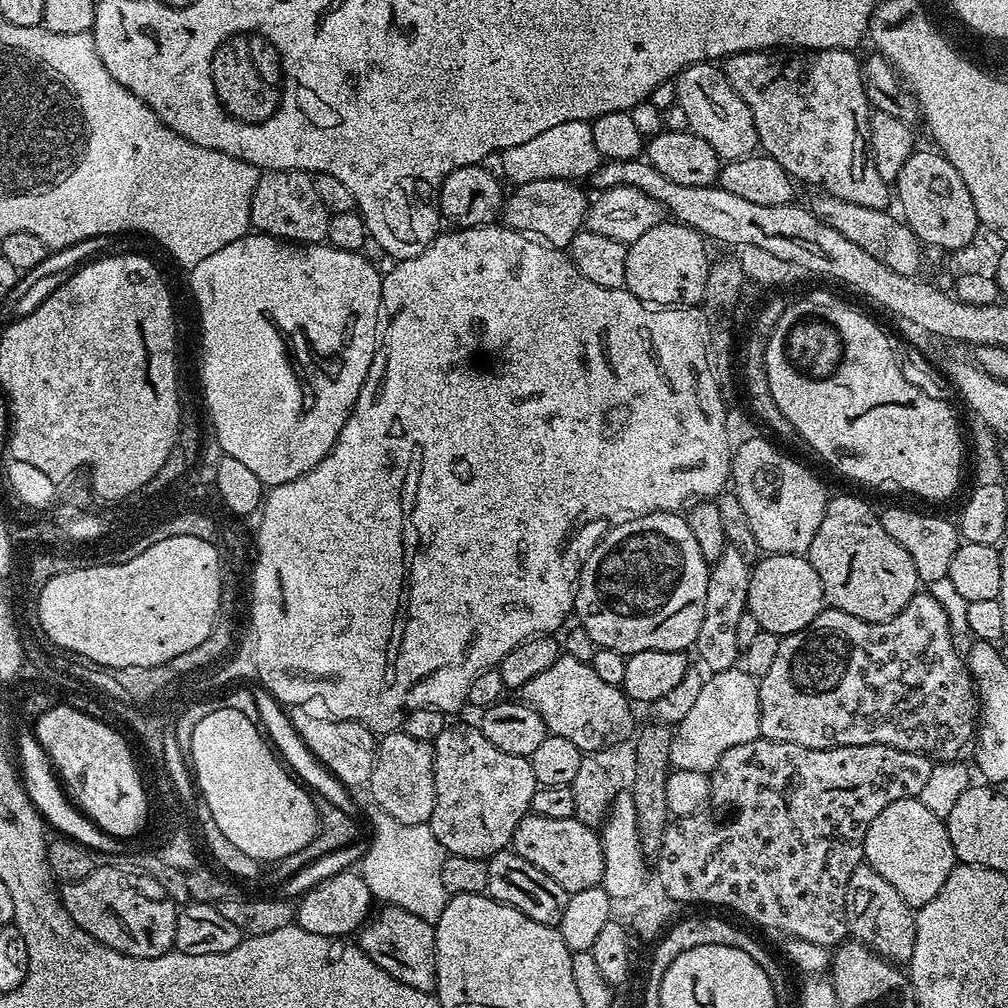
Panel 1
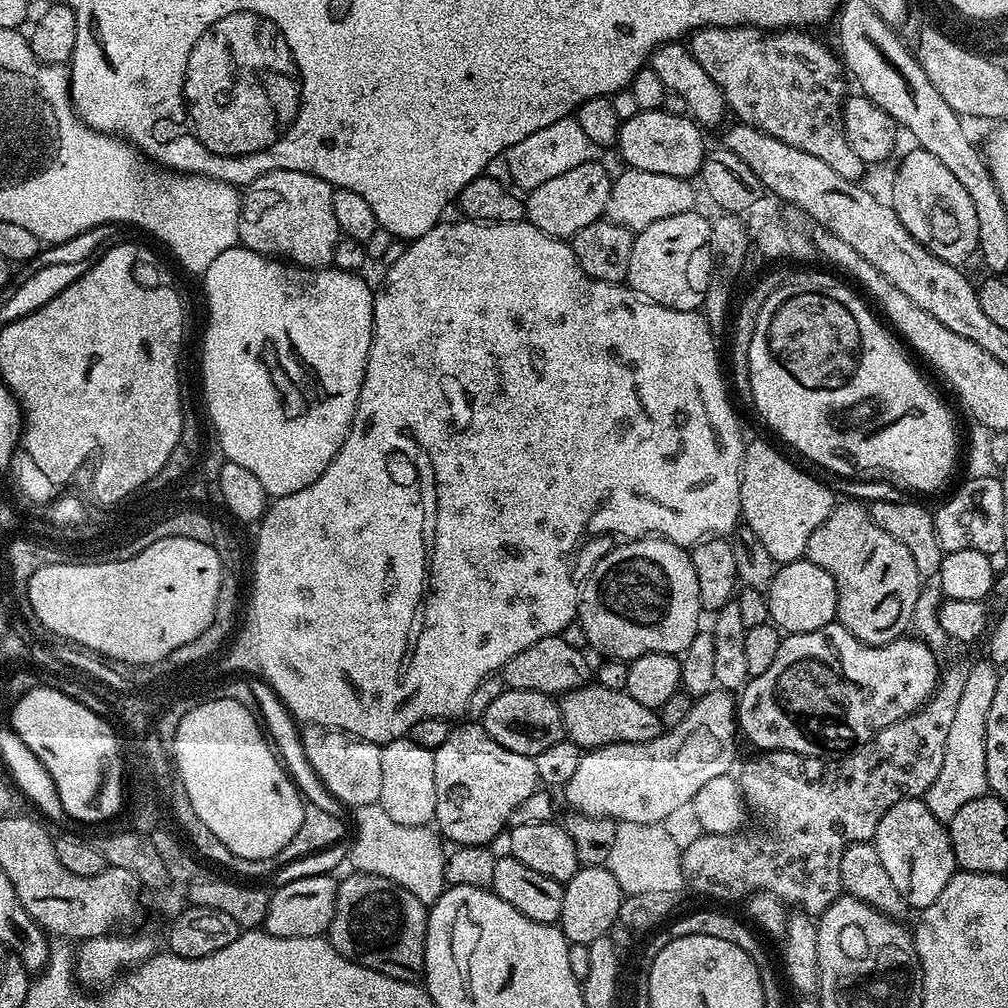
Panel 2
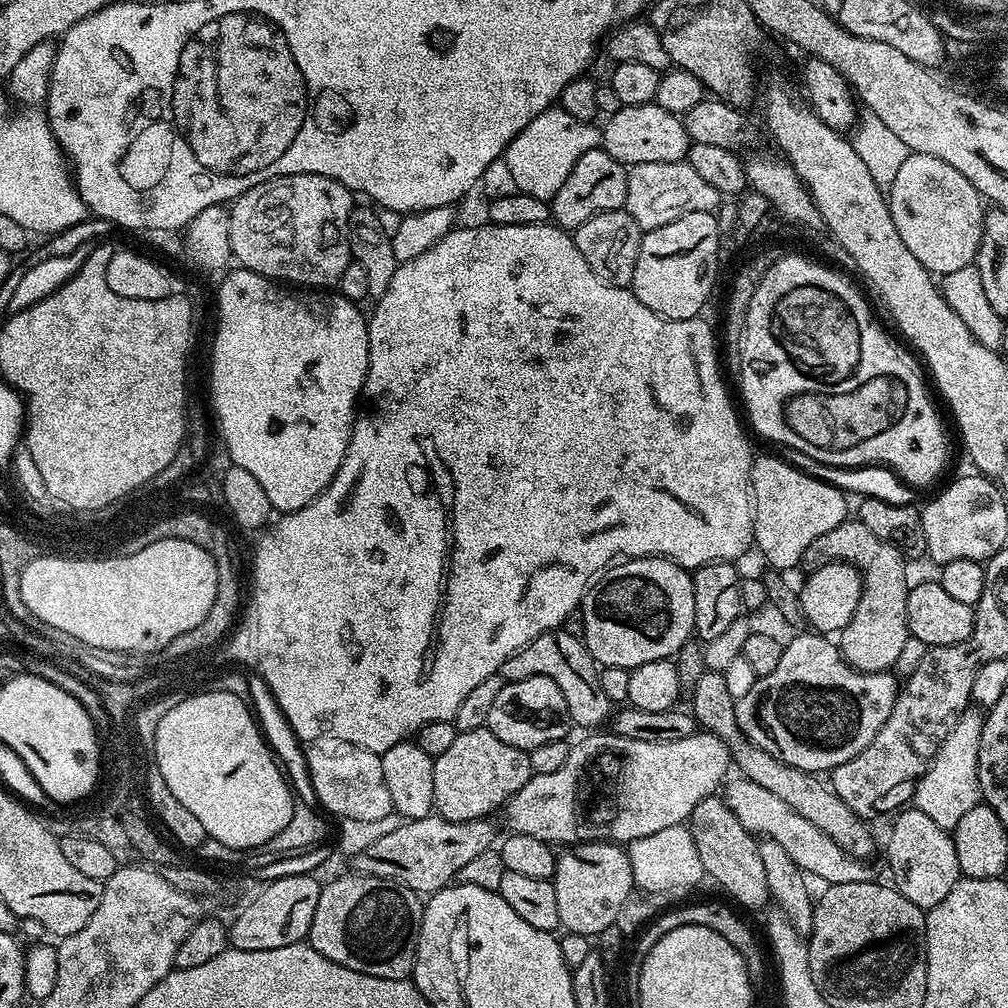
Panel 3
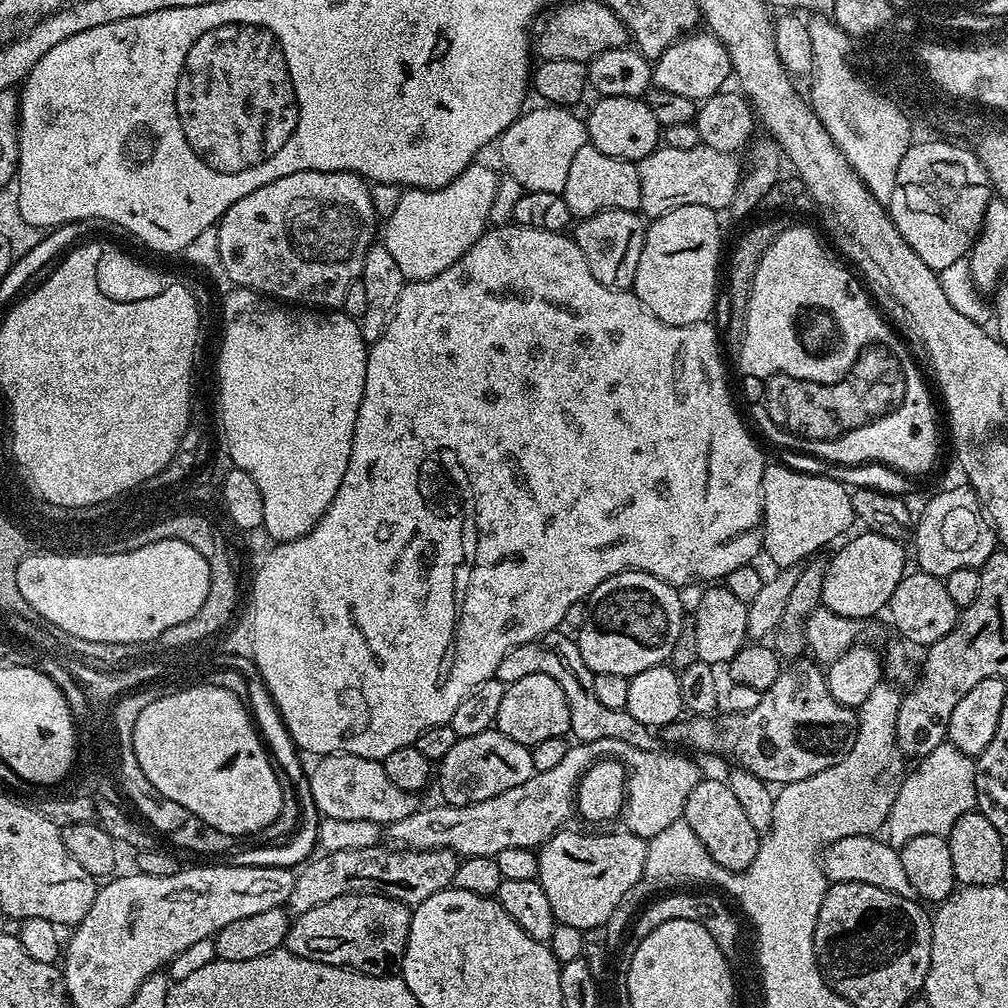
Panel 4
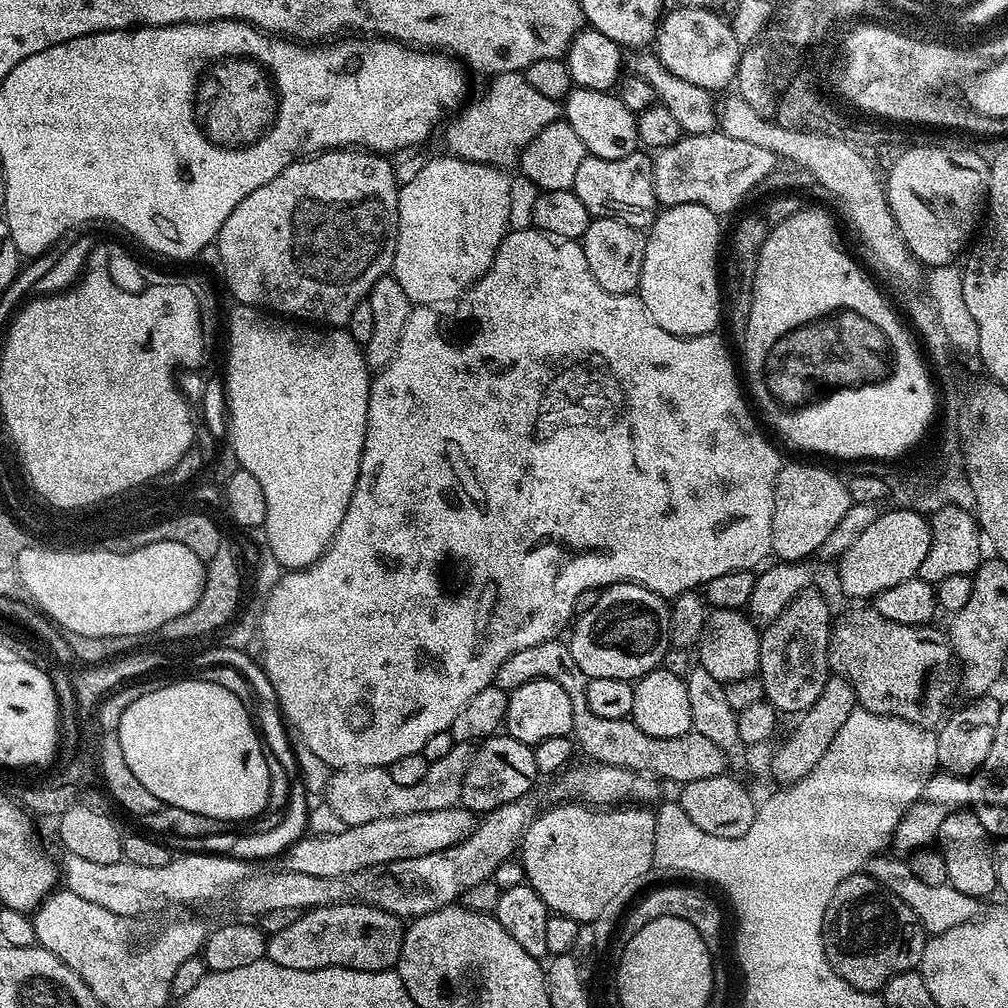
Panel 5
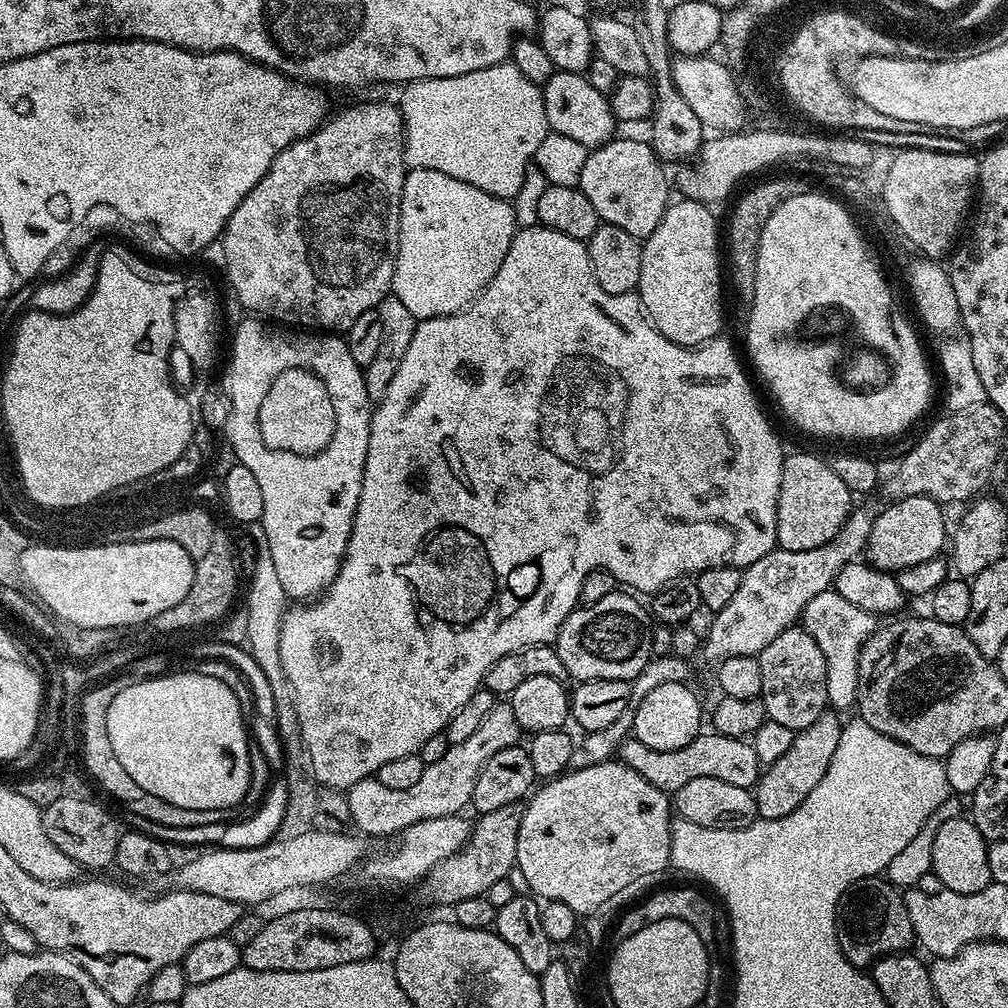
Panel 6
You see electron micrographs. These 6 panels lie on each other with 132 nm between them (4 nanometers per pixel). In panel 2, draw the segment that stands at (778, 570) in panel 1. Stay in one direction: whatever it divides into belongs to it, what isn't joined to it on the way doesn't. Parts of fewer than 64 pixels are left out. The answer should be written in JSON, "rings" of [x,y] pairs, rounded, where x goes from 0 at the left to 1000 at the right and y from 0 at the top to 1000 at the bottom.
{"rings":[[[800,554],[775,560],[771,563],[770,572],[764,577],[761,585],[764,615],[774,624],[775,628],[803,627],[829,615],[831,601],[831,585],[829,575],[815,562],[808,562]]]}

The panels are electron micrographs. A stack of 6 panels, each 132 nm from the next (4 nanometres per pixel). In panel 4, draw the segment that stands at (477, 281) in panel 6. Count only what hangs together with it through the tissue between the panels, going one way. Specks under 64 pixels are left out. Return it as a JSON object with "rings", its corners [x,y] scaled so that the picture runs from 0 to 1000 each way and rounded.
{"rings":[[[469,161],[446,181],[438,187],[406,187],[398,189],[397,195],[393,198],[393,203],[389,206],[389,211],[385,214],[385,219],[379,222],[379,241],[383,248],[387,248],[387,253],[391,260],[395,260],[395,268],[399,268],[402,279],[426,278],[438,268],[450,264],[470,240],[485,225],[486,204],[489,203],[490,192],[494,180],[494,172],[488,167],[483,167],[477,161]]]}

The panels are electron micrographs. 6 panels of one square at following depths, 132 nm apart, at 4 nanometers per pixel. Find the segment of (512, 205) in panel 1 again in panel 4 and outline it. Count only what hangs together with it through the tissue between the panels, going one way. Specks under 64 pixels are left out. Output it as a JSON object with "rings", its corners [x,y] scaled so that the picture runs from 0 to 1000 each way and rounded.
{"rings":[[[579,143],[573,149],[569,161],[565,161],[565,173],[558,191],[562,204],[565,204],[568,215],[587,214],[590,210],[612,206],[632,209],[635,204],[635,182],[631,163],[625,159],[597,153],[588,143]]]}

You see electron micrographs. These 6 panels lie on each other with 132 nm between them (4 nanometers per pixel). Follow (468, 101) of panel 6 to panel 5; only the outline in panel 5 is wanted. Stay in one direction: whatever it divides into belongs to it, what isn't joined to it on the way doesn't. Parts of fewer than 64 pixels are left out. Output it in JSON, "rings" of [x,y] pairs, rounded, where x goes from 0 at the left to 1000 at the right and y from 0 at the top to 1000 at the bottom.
{"rings":[[[500,71],[483,82],[484,88],[469,103],[461,102],[443,120],[444,128],[443,123],[439,128],[441,148],[475,163],[511,164],[520,146],[557,114],[557,104],[529,89],[519,71]]]}

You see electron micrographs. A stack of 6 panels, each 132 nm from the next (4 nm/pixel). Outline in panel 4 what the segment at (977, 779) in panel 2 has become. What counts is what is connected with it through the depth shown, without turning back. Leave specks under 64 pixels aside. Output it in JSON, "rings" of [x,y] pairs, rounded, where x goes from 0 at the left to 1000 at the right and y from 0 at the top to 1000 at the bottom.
{"rings":[[[938,736],[923,744],[923,748],[912,751],[910,758],[913,759],[901,771],[898,769],[892,775],[887,800],[883,800],[883,808],[877,813],[876,832],[890,843],[897,841],[903,831],[912,831],[914,827],[939,830],[946,815],[968,802],[968,756],[965,751]]]}

